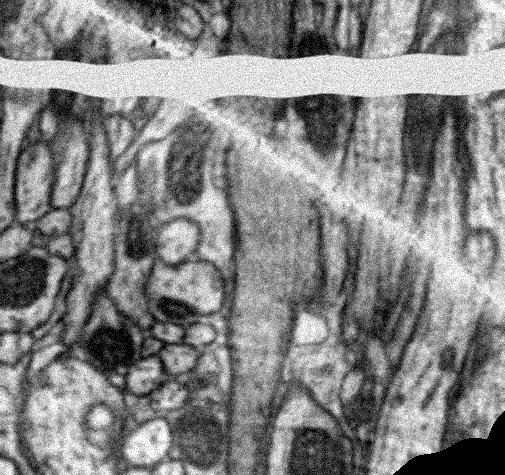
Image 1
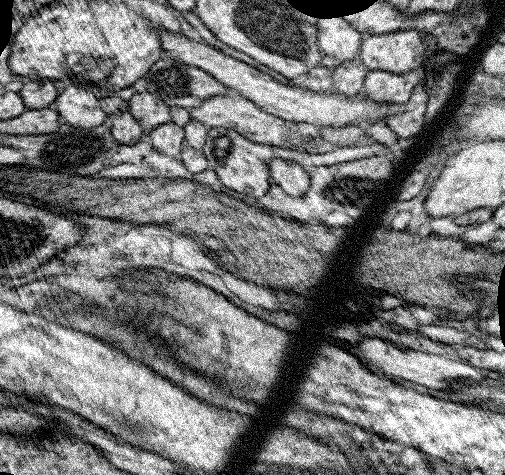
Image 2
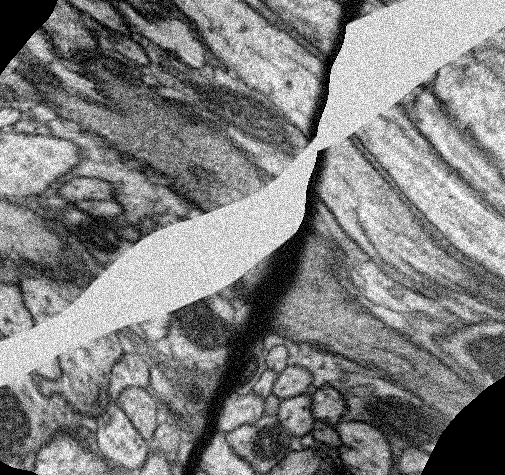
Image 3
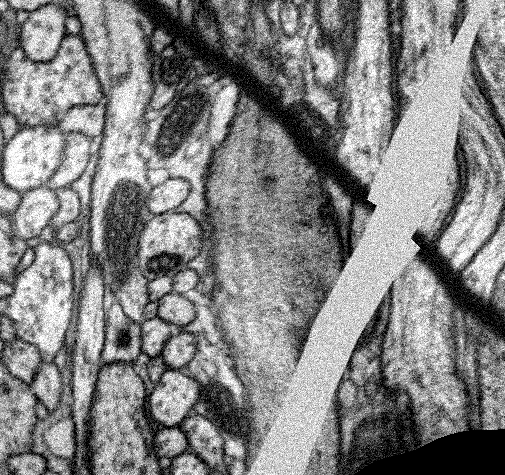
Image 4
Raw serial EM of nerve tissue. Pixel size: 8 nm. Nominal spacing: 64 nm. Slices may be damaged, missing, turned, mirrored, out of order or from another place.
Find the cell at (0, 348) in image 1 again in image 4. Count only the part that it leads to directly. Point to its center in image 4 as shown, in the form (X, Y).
(48, 384)

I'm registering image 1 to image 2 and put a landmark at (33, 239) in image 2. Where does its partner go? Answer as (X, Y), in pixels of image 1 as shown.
(306, 438)

